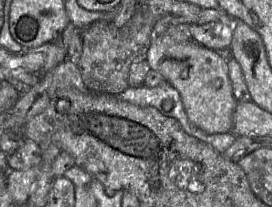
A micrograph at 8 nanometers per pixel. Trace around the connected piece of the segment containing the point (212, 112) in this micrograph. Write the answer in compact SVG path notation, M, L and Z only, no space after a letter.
M170 26L167 32L152 40L146 61L151 70L160 73L182 99L189 121L208 134L232 132L233 115L238 101L233 94L226 57L195 42L185 26Z

